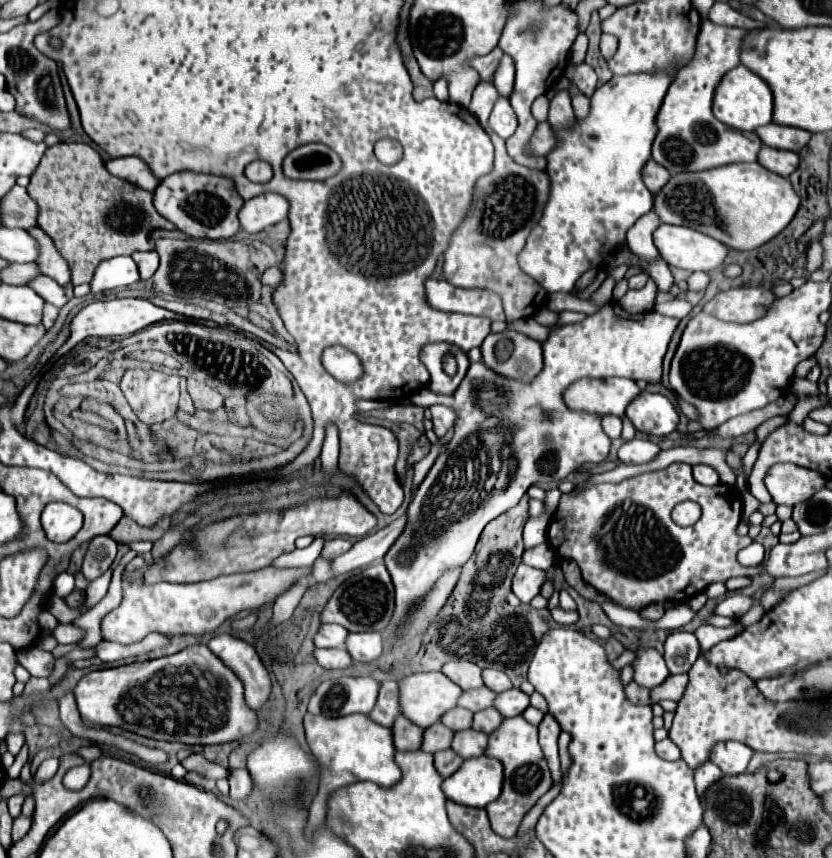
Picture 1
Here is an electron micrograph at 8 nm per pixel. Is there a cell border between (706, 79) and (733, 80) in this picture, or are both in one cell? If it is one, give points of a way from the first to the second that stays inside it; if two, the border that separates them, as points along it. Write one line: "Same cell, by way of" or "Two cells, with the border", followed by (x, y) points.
Two cells, with the border (741, 65), (729, 70), (721, 78), (719, 84), (717, 84), (712, 101), (712, 111), (715, 118), (726, 124), (729, 128), (740, 131), (755, 131)

